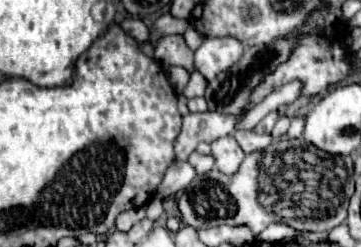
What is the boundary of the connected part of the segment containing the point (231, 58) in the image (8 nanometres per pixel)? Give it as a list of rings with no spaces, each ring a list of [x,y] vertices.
[[[205,38],[195,50],[195,70],[207,80],[229,70],[243,54],[243,46],[235,38]]]

